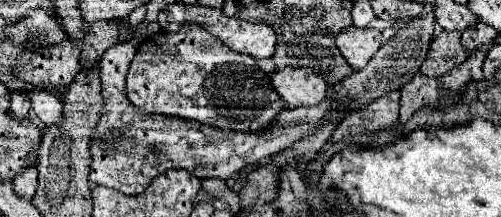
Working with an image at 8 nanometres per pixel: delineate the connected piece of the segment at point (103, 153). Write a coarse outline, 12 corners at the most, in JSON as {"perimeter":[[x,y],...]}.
{"perimeter":[[148,20],[100,60],[90,182],[138,196],[172,168],[228,180],[318,130],[332,96],[260,134],[146,114],[124,94]]}

